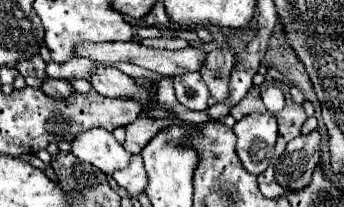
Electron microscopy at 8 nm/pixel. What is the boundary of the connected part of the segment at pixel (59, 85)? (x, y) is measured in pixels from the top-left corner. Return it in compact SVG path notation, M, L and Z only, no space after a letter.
M46 78L44 80L44 86L42 86L42 90L48 94L48 96L52 96L52 98L56 98L56 100L66 100L66 98L70 98L72 96L72 84L68 82L68 80L54 80L54 78Z

